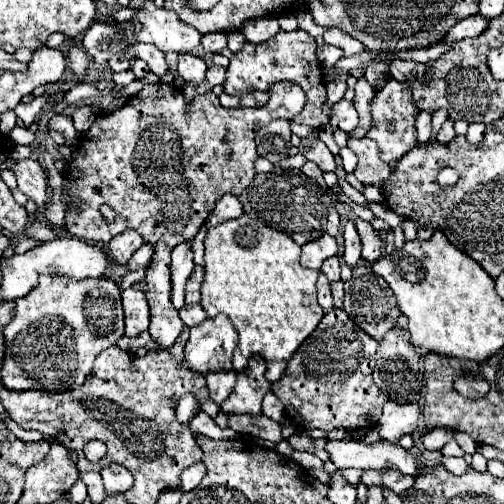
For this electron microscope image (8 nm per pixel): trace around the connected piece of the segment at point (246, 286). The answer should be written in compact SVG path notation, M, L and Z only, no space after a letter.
M247 214L235 220L227 220L215 228L209 228L205 238L205 278L201 284L201 306L205 308L209 318L217 314L229 316L231 324L239 332L239 344L233 356L233 370L241 372L245 362L259 354L267 362L267 380L275 384L283 370L287 368L293 352L309 338L309 334L317 328L323 318L323 310L317 304L315 282L319 272L307 270L299 264L301 246L283 232L261 224L261 220L253 220Z

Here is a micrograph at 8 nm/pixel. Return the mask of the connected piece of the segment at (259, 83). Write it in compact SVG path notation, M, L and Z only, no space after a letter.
M305 30L277 32L271 40L261 44L245 42L243 48L231 58L227 66L227 80L223 84L223 90L231 96L243 96L251 90L267 90L275 82L291 80L299 84L306 94L305 107L303 112L295 118L295 122L311 126L311 128L321 128L323 124L329 122L329 118L321 112L321 106L327 100L327 96L325 96L325 84L321 82L323 68L315 56L315 48L317 48L315 40Z

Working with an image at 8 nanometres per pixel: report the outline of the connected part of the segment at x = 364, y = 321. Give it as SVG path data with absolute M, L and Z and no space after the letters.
M361 264L353 266L353 278L345 282L343 304L347 316L377 342L383 340L383 336L397 326L397 318L401 316L401 310L397 308L397 298L393 296L393 290L389 290L389 284L385 284L385 280L381 280L381 276L377 276L371 268Z

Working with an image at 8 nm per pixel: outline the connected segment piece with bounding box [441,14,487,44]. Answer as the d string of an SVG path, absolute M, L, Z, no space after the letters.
M475 14L475 16L469 16L469 18L457 22L457 24L447 32L447 36L445 36L441 42L457 44L457 42L461 42L463 38L475 38L475 36L479 36L485 28L487 28L487 18Z

